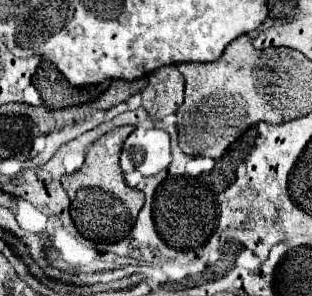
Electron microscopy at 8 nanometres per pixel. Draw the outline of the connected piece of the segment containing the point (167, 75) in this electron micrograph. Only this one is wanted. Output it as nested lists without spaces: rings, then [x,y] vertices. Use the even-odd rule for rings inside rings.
[[[174,65],[162,67],[148,75],[148,85],[144,87],[144,105],[146,101],[156,99],[158,107],[150,113],[158,113],[154,117],[164,117],[168,113],[176,113],[176,109],[184,101],[184,79]]]

